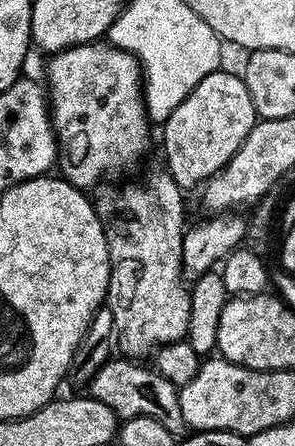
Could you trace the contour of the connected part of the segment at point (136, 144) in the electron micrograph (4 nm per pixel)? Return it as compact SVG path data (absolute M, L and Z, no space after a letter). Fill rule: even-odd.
M106 41L78 43L67 51L57 51L45 60L48 102L52 108L54 135L58 139L58 161L56 164L61 178L74 187L94 189L103 182L105 175L130 167L146 155L150 147L152 124L146 116L142 100L142 69L138 59Z

